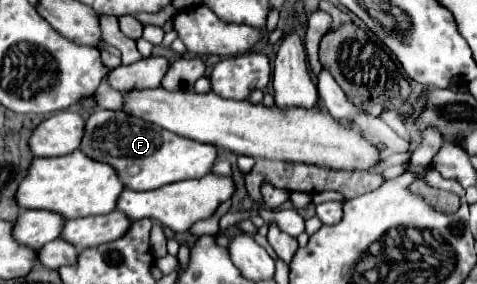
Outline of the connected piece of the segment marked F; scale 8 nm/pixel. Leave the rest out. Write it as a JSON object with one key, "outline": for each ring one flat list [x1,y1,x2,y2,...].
{"outline":[[94,110,86,120,84,138,80,150,92,160,110,164,120,182,130,190,156,190,164,184,172,184,188,178,202,178,210,172,216,160,216,146,196,142,174,132,168,132,152,122,136,118,120,110]]}

